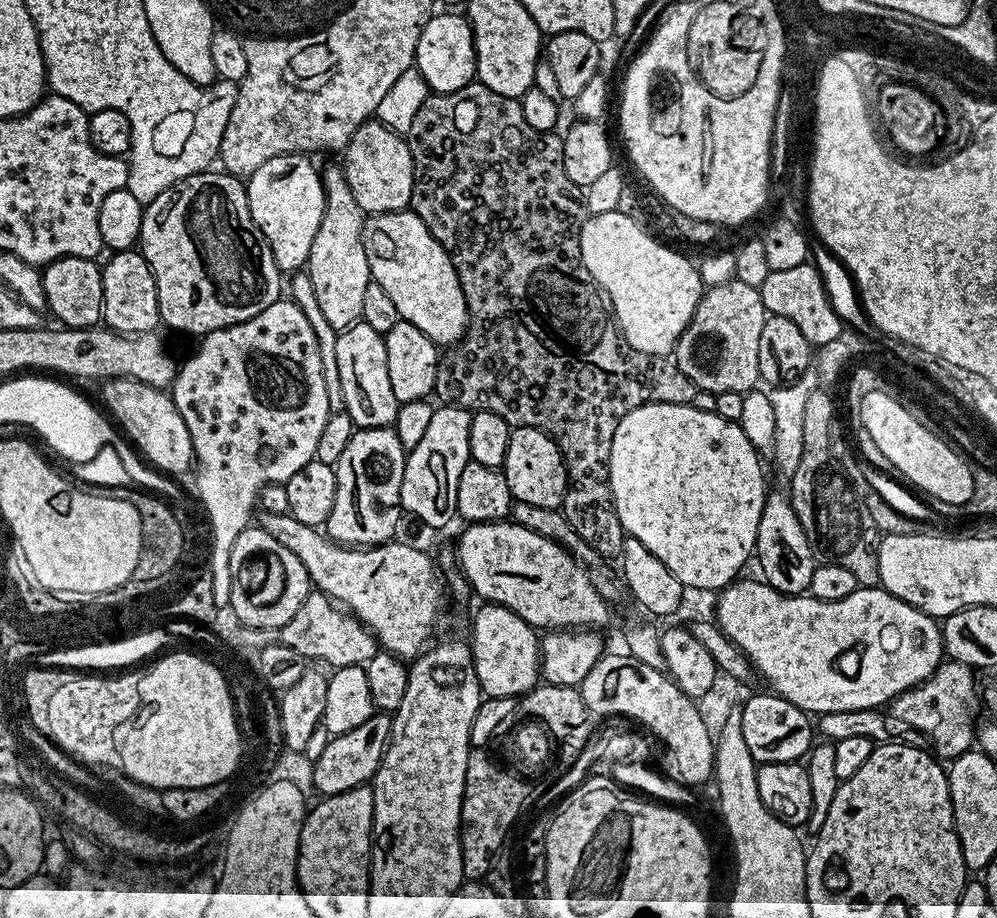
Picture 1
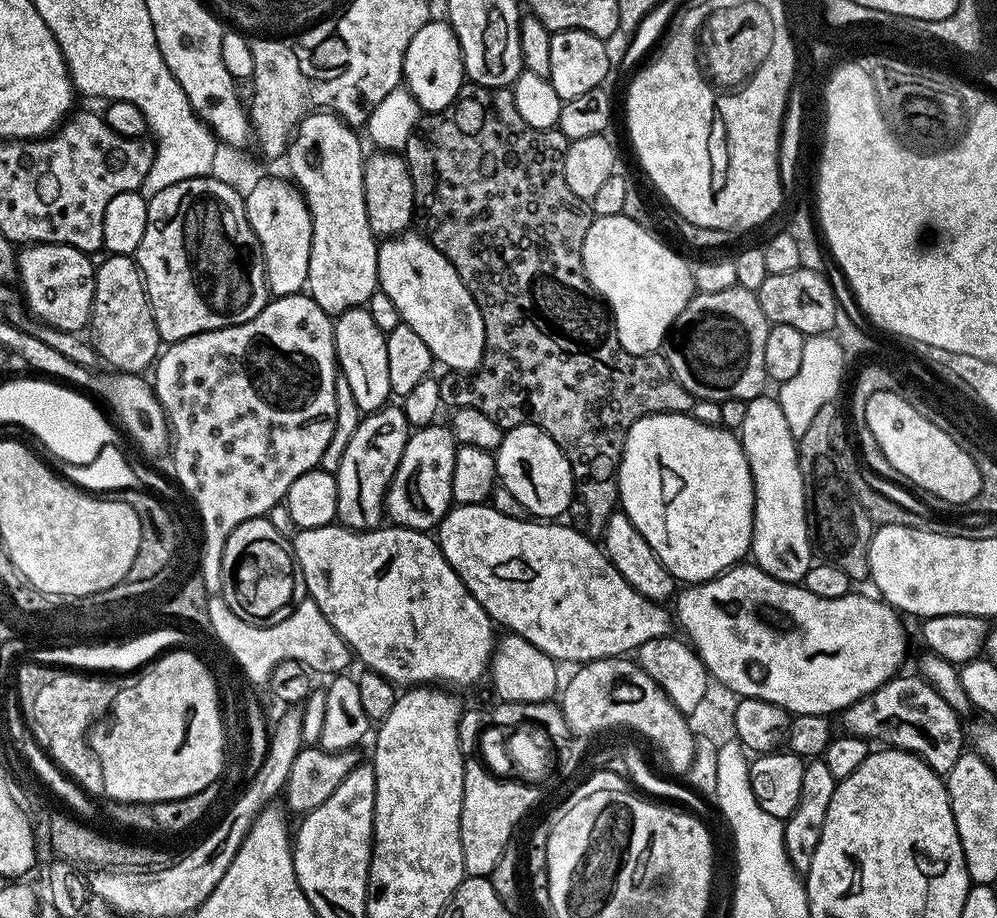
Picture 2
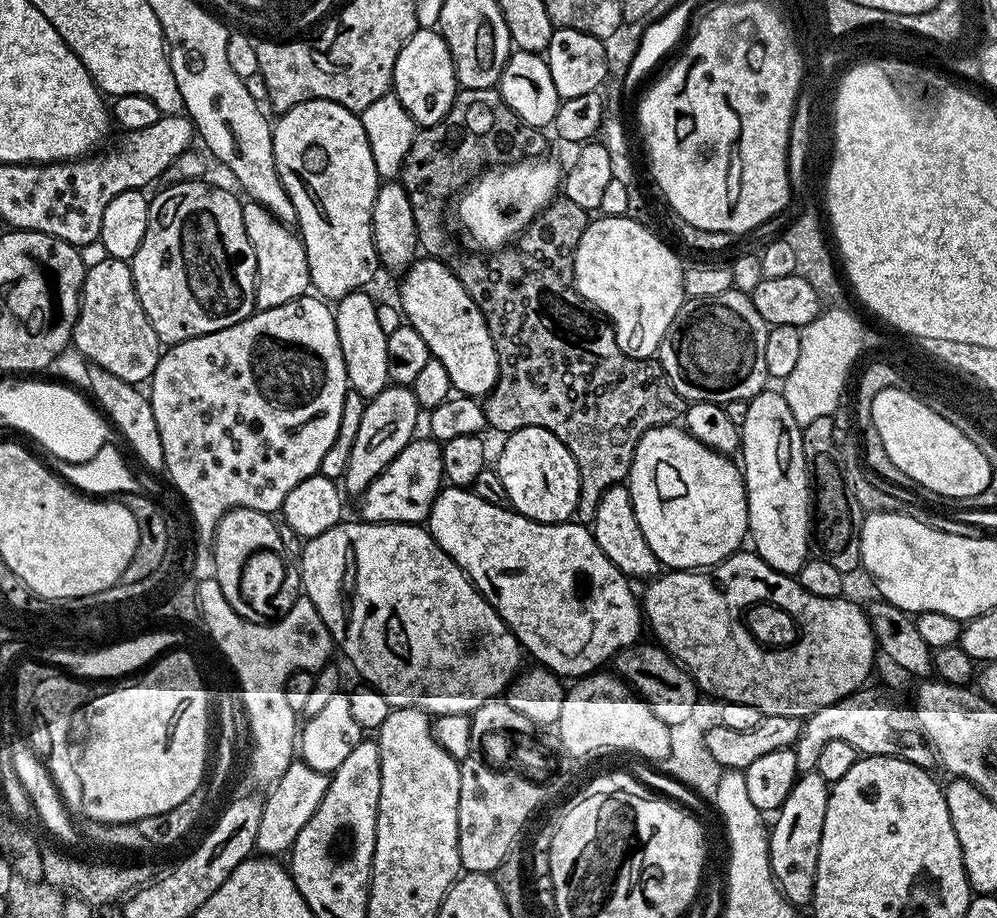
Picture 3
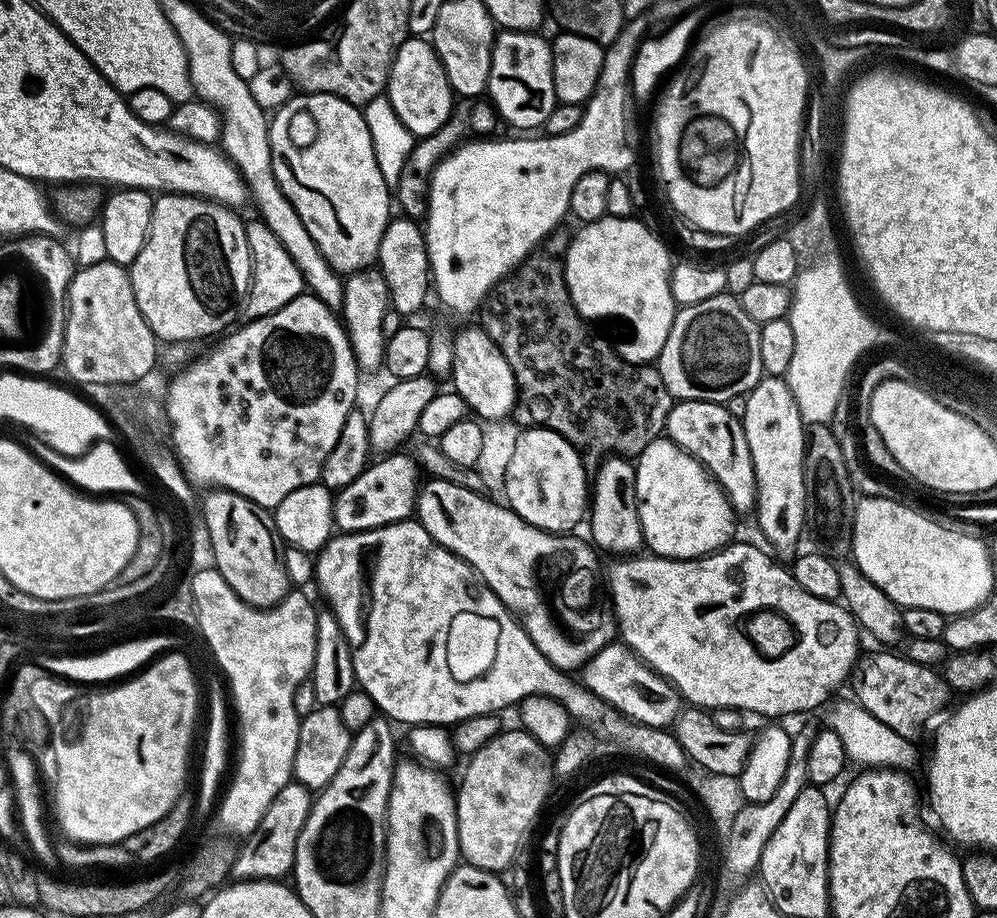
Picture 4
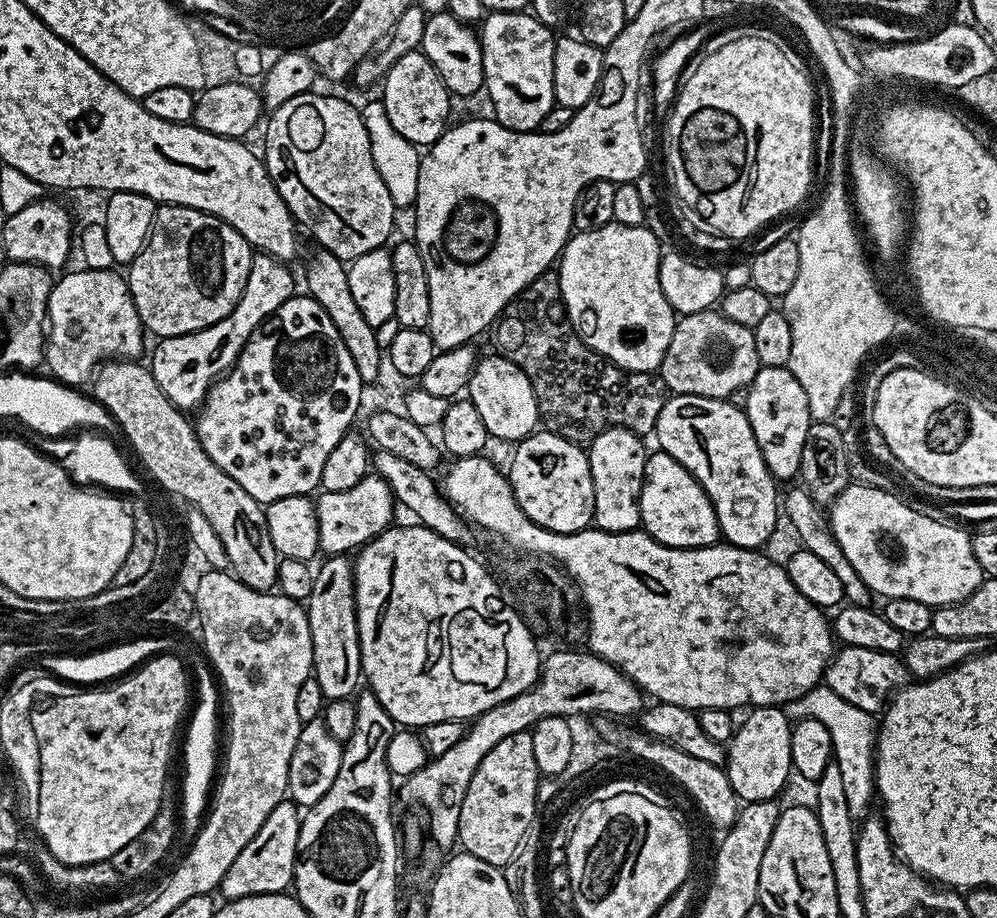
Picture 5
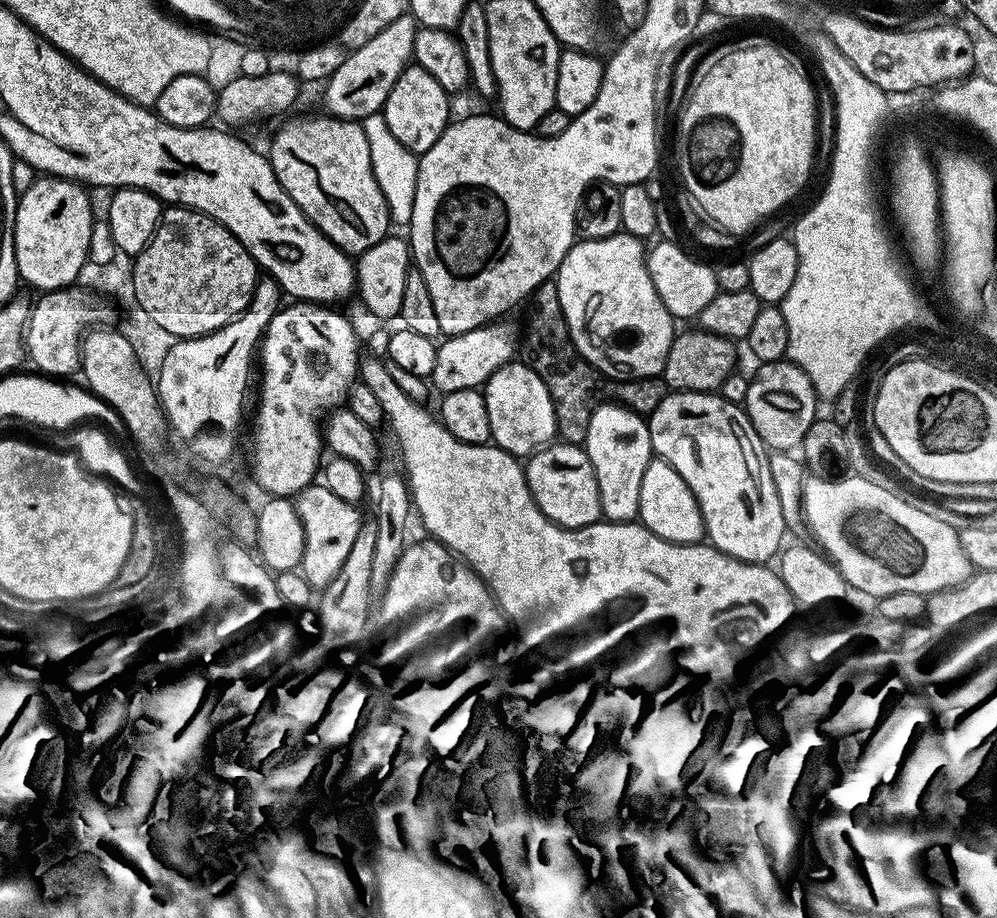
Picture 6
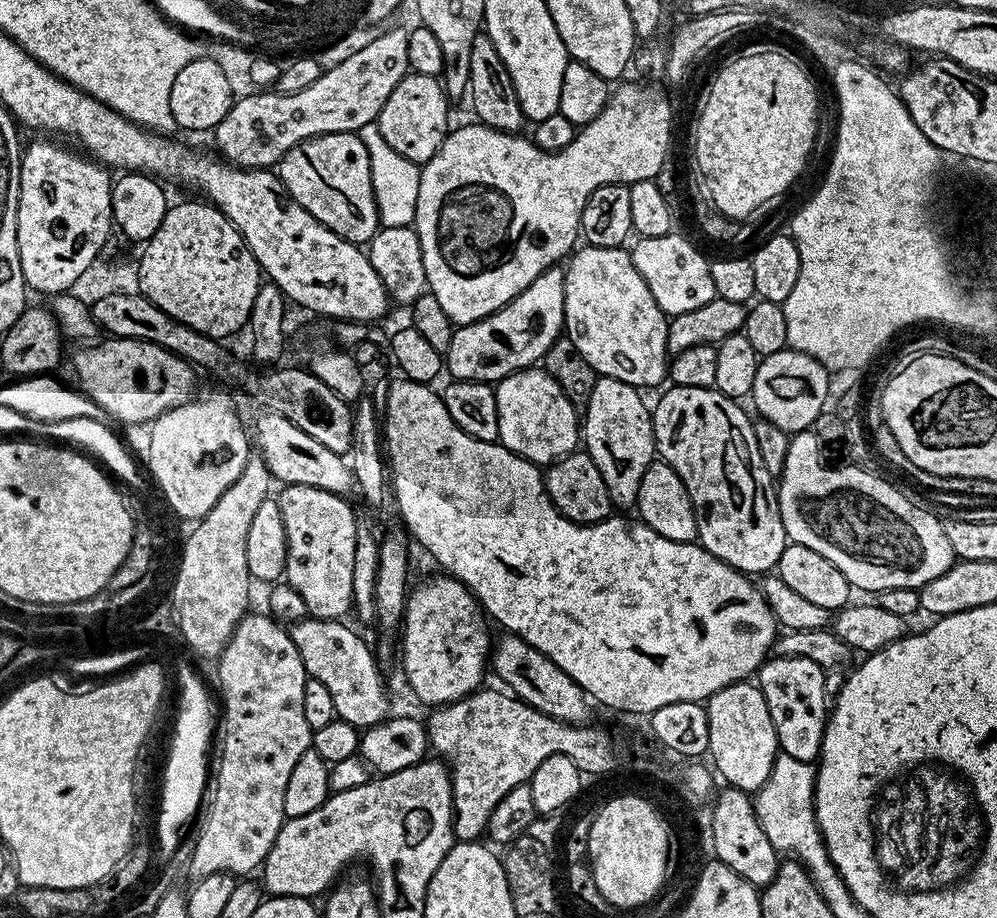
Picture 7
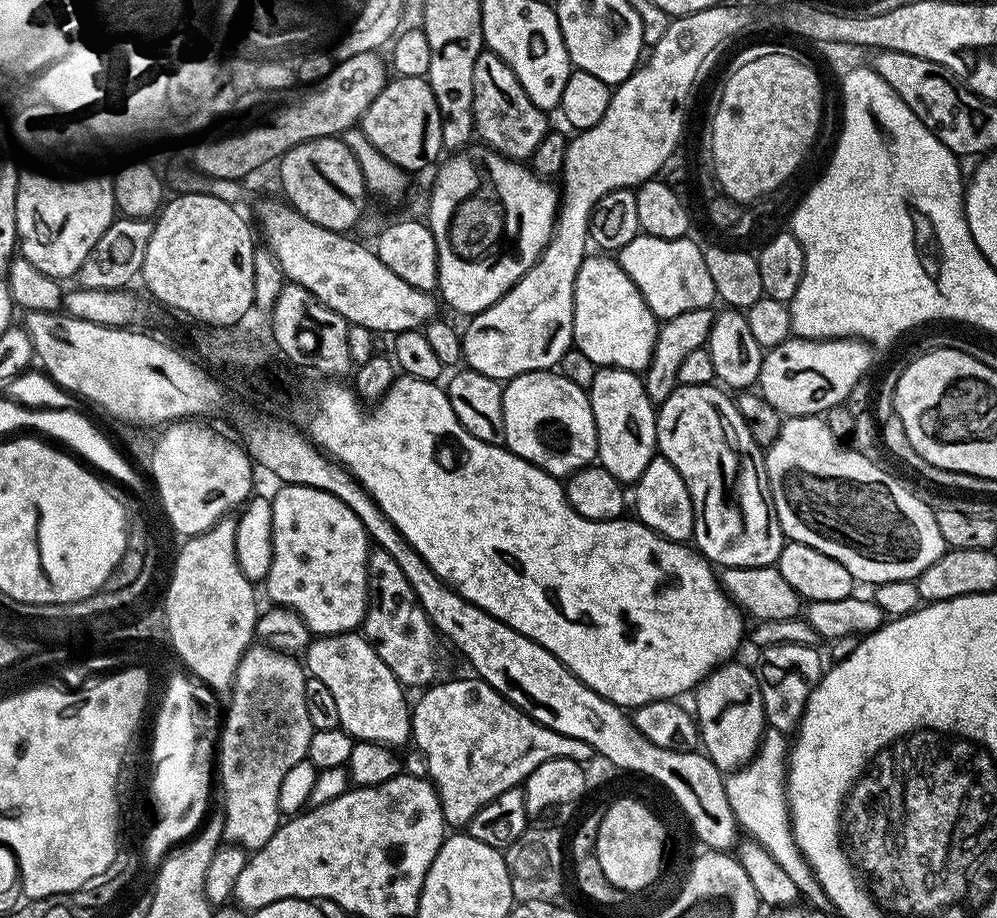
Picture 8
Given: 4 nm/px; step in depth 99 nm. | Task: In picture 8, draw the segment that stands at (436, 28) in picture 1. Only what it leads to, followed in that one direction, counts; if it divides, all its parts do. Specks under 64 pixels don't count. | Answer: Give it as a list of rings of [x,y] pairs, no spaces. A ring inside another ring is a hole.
[[[396,76],[389,79],[382,94],[378,94],[378,98],[366,110],[362,127],[366,138],[370,138],[370,142],[374,142],[374,146],[378,146],[378,150],[382,150],[390,162],[409,174],[420,172],[432,163],[435,165],[441,159],[444,143],[440,111],[425,77]]]

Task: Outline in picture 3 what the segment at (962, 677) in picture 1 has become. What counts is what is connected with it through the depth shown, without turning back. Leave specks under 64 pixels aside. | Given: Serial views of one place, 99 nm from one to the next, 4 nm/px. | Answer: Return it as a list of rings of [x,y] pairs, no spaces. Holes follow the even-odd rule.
[[[865,686],[856,692],[844,696],[838,702],[830,702],[830,706],[822,706],[817,712],[812,712],[804,720],[804,728],[800,731],[799,738],[796,739],[794,751],[796,754],[796,771],[803,774],[816,771],[818,754],[822,754],[826,742],[850,742],[854,750],[860,756],[895,756],[897,753],[903,760],[914,762],[920,768],[931,769],[934,764],[934,753],[923,739],[912,736],[899,736],[900,732],[900,712],[896,709],[896,700],[888,692],[883,692],[880,688]]]

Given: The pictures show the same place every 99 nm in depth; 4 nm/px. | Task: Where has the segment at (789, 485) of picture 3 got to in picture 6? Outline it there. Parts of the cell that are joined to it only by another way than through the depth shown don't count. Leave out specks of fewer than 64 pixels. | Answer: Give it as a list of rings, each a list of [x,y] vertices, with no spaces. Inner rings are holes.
[[[787,359],[773,364],[760,364],[756,377],[751,377],[743,407],[748,413],[754,430],[772,450],[796,450],[804,443],[806,430],[818,419],[818,397],[810,378],[797,364]]]

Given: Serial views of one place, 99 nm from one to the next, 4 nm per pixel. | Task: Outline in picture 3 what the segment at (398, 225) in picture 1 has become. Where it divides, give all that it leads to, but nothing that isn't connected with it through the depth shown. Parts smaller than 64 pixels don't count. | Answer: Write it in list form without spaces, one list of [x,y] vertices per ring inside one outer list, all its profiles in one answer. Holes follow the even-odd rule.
[[[417,258],[399,280],[398,307],[403,319],[418,330],[418,334],[422,334],[431,359],[446,366],[453,389],[466,396],[487,396],[500,376],[498,354],[494,350],[482,310],[478,310],[474,298],[470,298],[451,267],[435,258]]]

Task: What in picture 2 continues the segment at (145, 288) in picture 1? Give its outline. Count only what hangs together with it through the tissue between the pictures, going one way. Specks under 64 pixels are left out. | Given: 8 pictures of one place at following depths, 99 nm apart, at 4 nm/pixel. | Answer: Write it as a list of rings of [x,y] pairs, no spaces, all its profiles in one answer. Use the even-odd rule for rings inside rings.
[[[132,256],[108,257],[96,270],[94,302],[90,321],[90,343],[101,361],[117,372],[144,374],[153,367],[162,351],[158,326],[154,322],[152,307],[144,289],[144,277]]]

